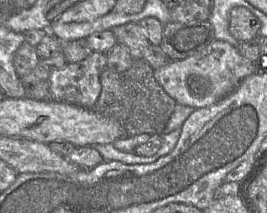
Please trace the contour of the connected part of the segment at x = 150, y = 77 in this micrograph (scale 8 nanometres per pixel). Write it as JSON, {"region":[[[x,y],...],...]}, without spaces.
{"region":[[[133,59],[132,66],[123,72],[105,68],[100,74],[101,92],[93,109],[115,119],[123,127],[122,137],[147,133],[162,135],[177,102],[168,95],[154,77],[154,69],[144,59]]]}

